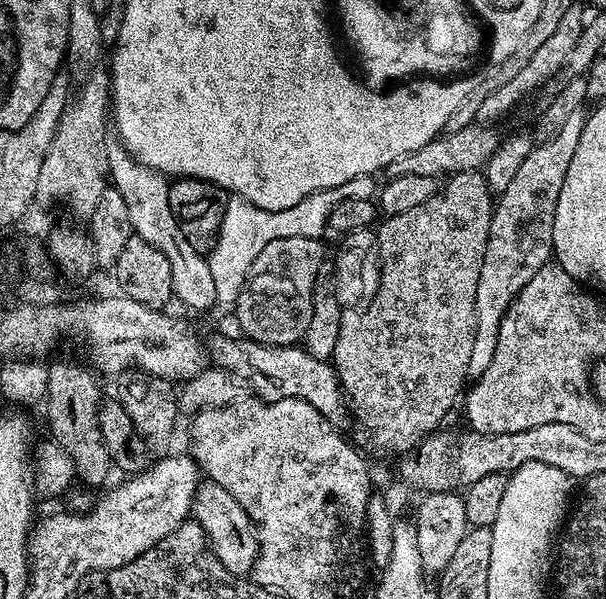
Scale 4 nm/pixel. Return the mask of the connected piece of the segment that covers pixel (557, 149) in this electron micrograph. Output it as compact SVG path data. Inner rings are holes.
M584 108L574 110L554 138L533 145L530 154L523 159L514 174L513 181L499 195L493 207L490 234L475 295L476 326L468 371L471 379L480 377L486 372L486 367L490 366L502 318L516 300L522 286L526 286L553 257L553 224L558 196L562 192L570 160L574 158L586 120L587 111Z

